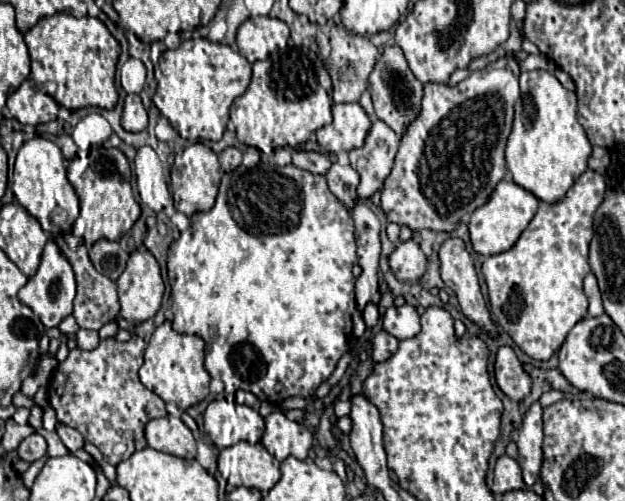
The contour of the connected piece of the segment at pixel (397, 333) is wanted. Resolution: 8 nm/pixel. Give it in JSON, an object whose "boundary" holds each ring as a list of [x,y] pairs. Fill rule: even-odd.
{"boundary":[[[413,305],[389,307],[383,315],[383,329],[395,339],[409,339],[419,333],[419,315]]]}

